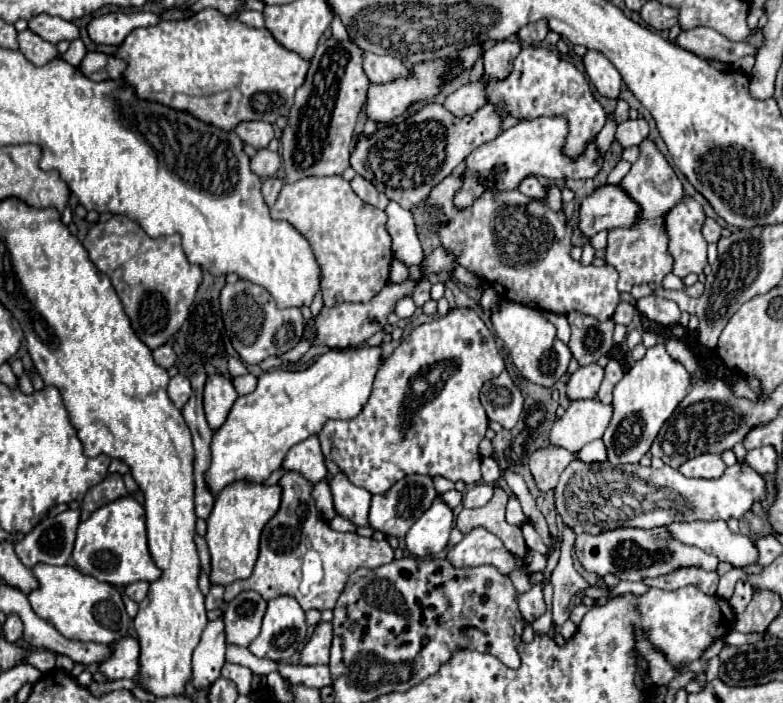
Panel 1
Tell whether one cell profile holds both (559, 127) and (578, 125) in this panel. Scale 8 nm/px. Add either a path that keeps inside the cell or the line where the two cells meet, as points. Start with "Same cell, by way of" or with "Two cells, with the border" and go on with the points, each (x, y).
Two cells, with the border (533, 120), (543, 116), (563, 116), (563, 118), (566, 118), (567, 122), (569, 122), (569, 135), (565, 144), (565, 152), (569, 154)

